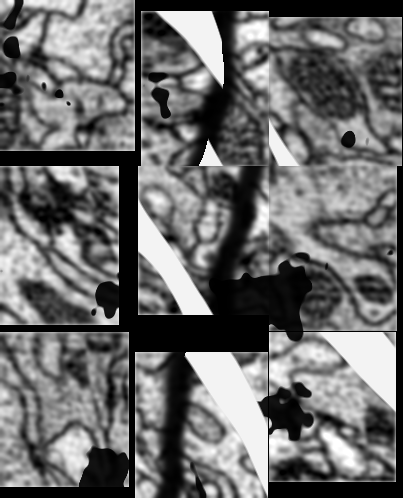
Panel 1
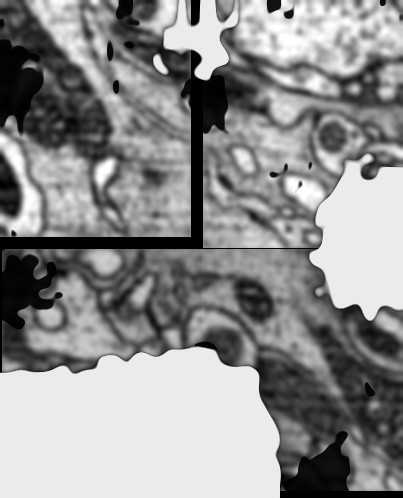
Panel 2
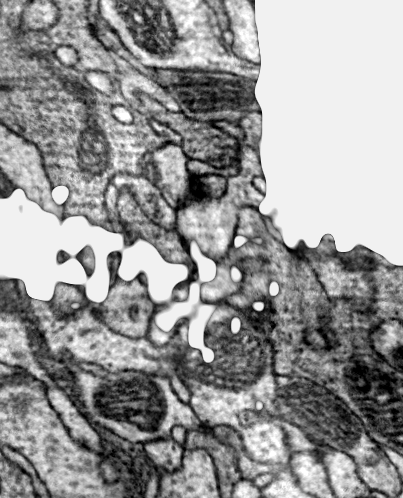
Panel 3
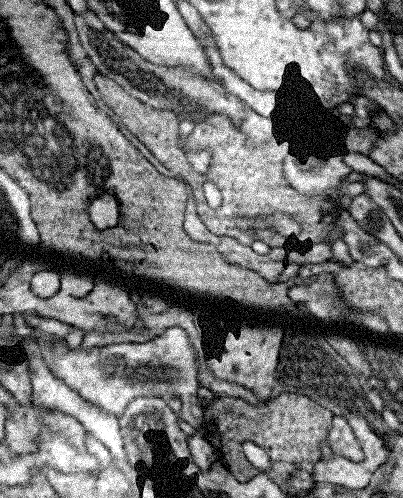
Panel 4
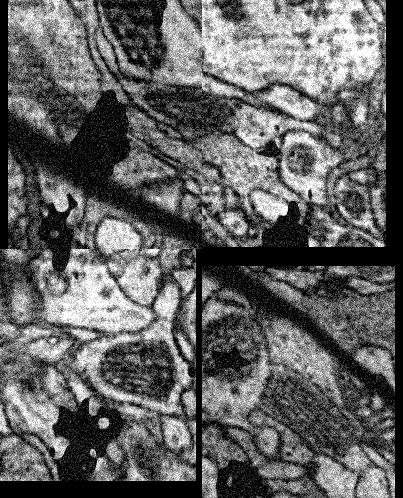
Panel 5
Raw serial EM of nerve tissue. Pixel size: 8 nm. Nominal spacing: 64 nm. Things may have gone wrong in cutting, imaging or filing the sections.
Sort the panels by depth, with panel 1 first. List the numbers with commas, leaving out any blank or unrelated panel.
1, 3, 5, 2, 4

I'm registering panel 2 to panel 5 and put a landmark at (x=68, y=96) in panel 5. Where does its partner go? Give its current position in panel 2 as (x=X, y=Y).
(x=68, y=56)

